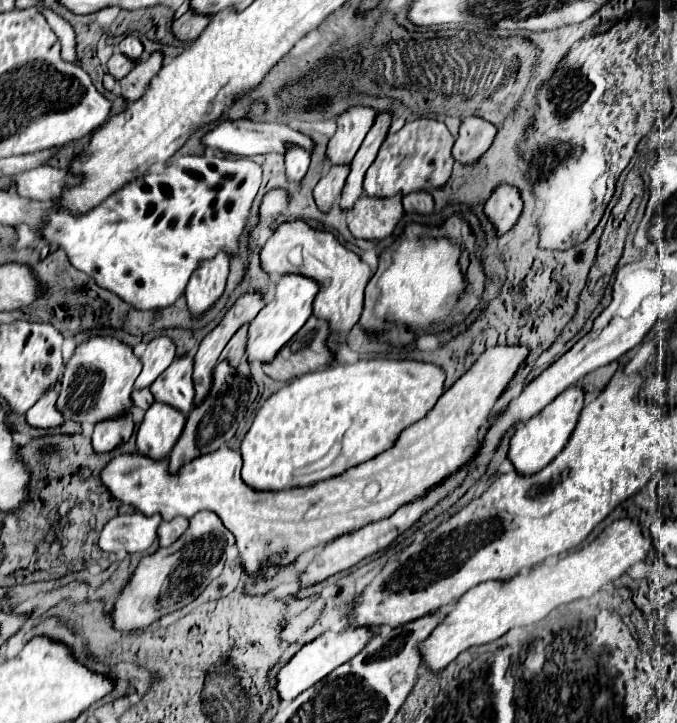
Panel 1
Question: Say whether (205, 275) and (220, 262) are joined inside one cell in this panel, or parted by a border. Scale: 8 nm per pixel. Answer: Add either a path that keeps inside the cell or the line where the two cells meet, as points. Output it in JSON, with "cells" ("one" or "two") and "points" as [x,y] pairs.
{"cells":"one","points":[[206,267]]}

